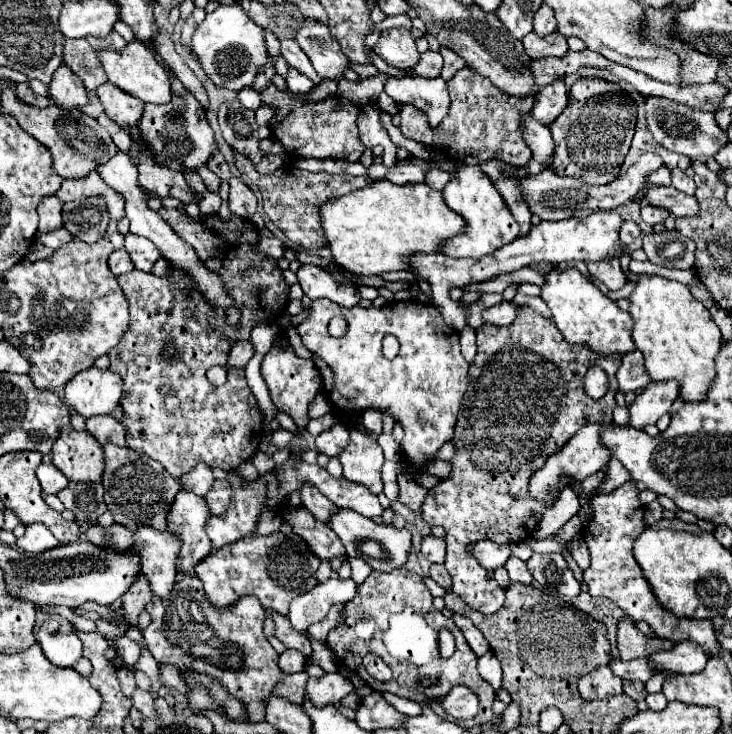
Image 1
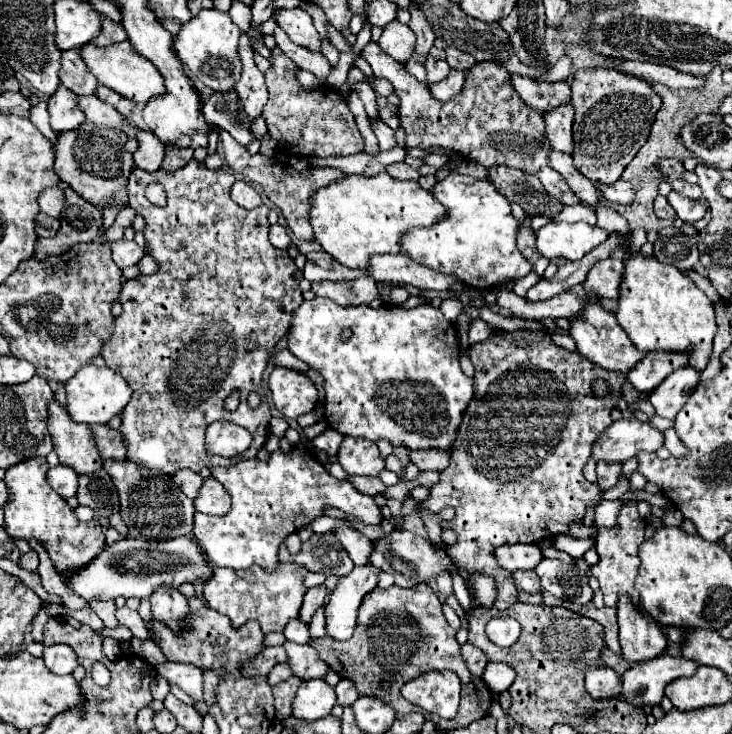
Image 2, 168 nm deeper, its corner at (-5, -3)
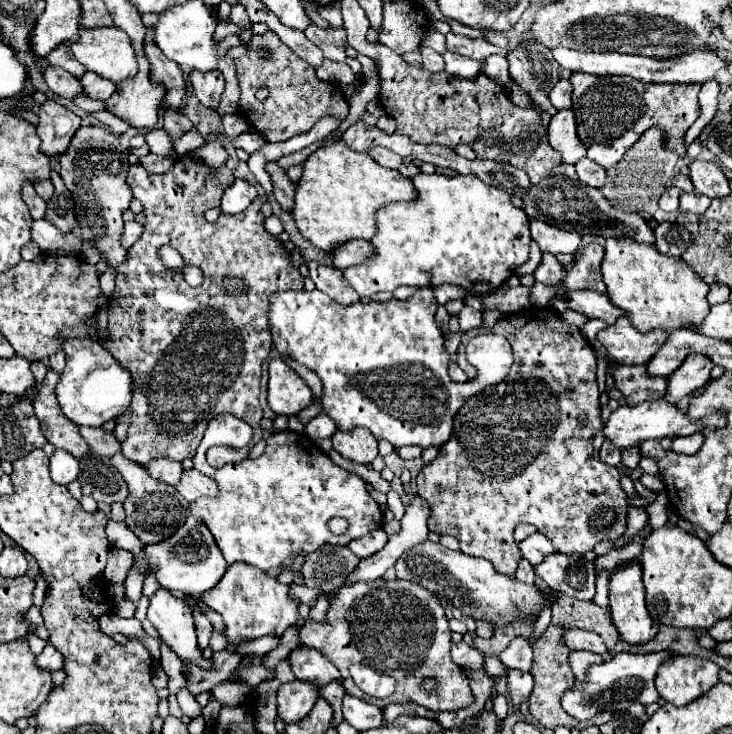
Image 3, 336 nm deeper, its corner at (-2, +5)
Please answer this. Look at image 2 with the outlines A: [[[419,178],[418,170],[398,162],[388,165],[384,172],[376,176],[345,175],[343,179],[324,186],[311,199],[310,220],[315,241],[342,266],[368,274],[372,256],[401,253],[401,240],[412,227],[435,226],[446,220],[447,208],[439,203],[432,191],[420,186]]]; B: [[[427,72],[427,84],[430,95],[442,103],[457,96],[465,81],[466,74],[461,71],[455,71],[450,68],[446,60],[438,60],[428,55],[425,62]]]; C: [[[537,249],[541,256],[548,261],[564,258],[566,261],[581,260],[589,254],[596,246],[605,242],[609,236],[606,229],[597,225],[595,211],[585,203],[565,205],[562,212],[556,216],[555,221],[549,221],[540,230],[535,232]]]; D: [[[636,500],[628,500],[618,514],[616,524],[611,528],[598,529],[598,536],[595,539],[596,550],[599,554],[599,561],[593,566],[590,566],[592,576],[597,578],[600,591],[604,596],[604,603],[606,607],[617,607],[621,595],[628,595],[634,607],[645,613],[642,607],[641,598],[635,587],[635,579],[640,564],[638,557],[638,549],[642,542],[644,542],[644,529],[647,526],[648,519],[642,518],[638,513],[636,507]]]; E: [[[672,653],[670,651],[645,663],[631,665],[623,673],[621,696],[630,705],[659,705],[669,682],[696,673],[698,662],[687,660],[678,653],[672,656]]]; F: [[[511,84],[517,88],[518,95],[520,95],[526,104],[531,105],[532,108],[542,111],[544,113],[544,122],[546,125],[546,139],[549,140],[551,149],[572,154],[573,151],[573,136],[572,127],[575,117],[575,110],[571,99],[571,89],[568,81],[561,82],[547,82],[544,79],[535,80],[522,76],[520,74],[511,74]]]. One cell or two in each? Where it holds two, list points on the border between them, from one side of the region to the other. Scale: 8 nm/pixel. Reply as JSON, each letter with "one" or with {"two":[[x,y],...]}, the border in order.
{"A":{"two":[[385,171],[396,179],[417,181]]},"B":{"two":[[451,69],[443,79],[428,85]]},"C":{"two":[[555,221],[585,221],[591,225],[596,225]]},"D":"one","E":"one","F":{"two":[[569,103],[558,104],[542,112]]}}

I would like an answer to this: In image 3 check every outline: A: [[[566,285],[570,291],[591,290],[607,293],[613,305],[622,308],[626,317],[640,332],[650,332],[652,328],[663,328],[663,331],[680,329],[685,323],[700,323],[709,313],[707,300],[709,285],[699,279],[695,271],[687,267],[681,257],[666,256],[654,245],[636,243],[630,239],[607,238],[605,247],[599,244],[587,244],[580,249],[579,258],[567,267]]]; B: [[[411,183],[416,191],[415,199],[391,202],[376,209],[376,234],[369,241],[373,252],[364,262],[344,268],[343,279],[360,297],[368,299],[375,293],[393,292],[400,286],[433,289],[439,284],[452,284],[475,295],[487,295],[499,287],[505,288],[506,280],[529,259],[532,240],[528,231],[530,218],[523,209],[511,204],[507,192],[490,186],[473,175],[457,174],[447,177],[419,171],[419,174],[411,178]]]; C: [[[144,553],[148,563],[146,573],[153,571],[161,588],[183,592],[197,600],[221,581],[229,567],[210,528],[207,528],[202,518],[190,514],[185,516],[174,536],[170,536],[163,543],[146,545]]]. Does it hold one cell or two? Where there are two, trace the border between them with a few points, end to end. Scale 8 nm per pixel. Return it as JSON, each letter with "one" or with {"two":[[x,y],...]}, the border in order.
{"A":{"two":[[604,248],[599,270],[606,292]]},"B":"one","C":"one"}

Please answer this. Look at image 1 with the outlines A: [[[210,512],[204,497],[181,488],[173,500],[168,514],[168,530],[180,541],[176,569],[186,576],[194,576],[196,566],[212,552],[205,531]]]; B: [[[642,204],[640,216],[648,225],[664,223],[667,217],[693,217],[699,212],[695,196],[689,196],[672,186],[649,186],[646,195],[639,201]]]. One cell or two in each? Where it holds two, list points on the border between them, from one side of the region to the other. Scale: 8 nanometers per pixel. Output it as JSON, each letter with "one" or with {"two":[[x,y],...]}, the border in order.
{"A":"one","B":{"two":[[642,204],[648,203],[661,206],[670,214]]}}

